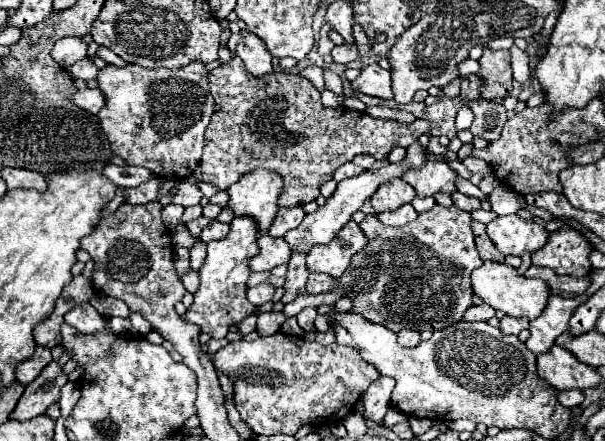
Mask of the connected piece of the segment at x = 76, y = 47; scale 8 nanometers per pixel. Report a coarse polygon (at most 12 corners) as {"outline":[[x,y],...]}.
{"outline":[[61,38],[51,56],[69,68],[87,56],[83,38]]}

